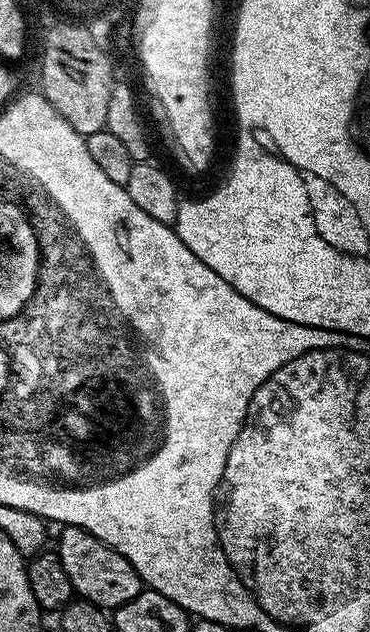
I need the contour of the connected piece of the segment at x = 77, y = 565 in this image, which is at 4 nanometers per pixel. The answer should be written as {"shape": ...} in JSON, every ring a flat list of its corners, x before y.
{"shape":[[73,525,63,526,59,532,58,552,62,567,66,567,66,575,70,575,70,583,77,598,99,605,105,611,114,611,119,605,130,603,130,599,139,595,142,582,136,574,136,568,118,551]]}

